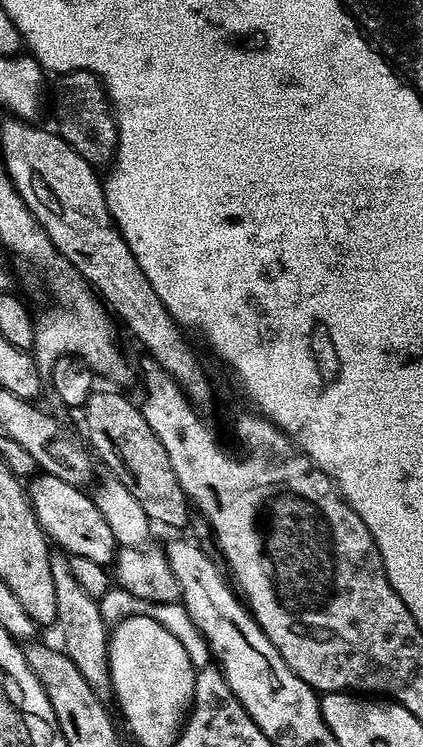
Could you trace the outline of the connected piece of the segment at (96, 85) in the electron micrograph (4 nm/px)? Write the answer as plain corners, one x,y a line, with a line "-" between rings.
90,71
59,73
54,84
54,125
57,135
93,166
107,165
115,156
118,130
103,84

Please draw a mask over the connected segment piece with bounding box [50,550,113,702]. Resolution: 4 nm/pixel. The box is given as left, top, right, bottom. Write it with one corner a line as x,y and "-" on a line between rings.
50,551
50,575
54,578
54,594
58,605
55,627
60,628
60,636
64,639
62,651
78,666
82,678
86,678
90,690
99,700
105,702
113,699
112,679
110,678
110,662
108,661
108,638
110,635
109,621
105,620
100,601
86,594
78,583
78,578
70,570
70,559
63,551

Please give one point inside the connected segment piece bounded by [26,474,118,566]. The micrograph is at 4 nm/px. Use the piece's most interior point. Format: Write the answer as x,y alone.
71,520

